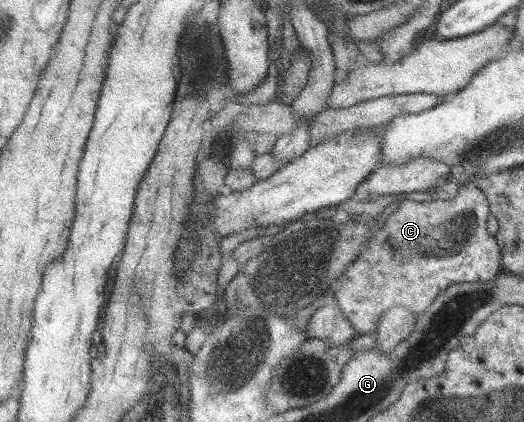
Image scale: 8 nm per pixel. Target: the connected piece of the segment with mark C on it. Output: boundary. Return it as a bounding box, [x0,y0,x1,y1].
[334,177,502,334]

